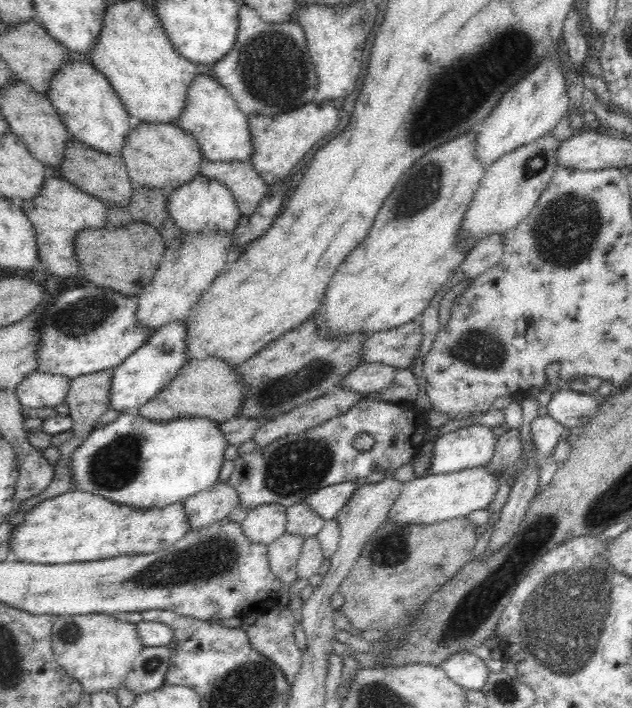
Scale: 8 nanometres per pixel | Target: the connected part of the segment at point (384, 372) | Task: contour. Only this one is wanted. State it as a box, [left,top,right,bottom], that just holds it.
[336,363,396,396]

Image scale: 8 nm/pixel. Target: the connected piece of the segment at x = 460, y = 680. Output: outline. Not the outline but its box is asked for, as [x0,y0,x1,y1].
[440,650,489,691]

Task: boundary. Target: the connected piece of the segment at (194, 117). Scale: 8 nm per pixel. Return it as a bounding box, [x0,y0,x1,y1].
[179,70,253,163]

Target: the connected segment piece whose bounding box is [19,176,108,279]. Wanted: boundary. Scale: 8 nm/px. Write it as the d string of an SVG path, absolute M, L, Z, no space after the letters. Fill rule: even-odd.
M62 176L44 179L40 194L35 199L20 202L28 220L36 231L41 270L52 272L56 278L72 279L78 274L75 240L80 231L99 229L108 225L107 205L100 199L82 192Z

